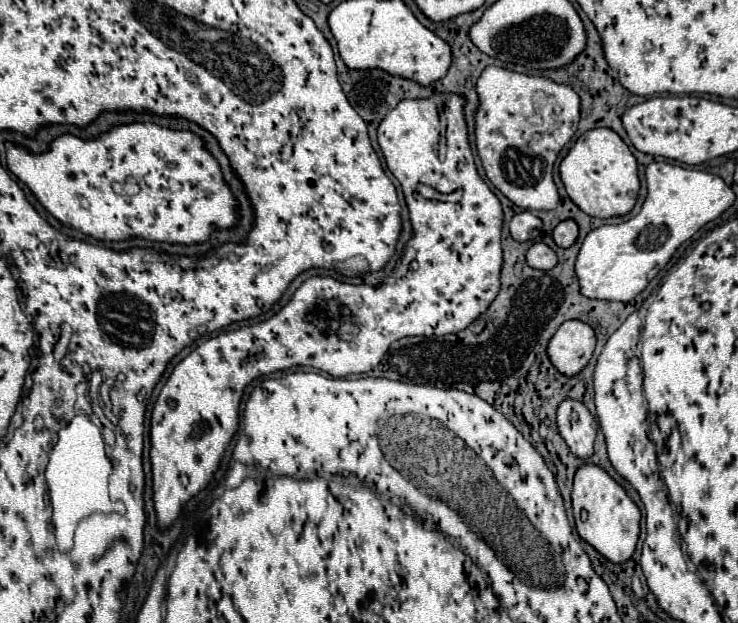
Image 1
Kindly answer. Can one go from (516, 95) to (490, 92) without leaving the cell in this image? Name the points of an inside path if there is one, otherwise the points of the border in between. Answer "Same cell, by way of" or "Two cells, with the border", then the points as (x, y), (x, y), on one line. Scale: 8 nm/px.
Same cell, by way of (503, 89)

